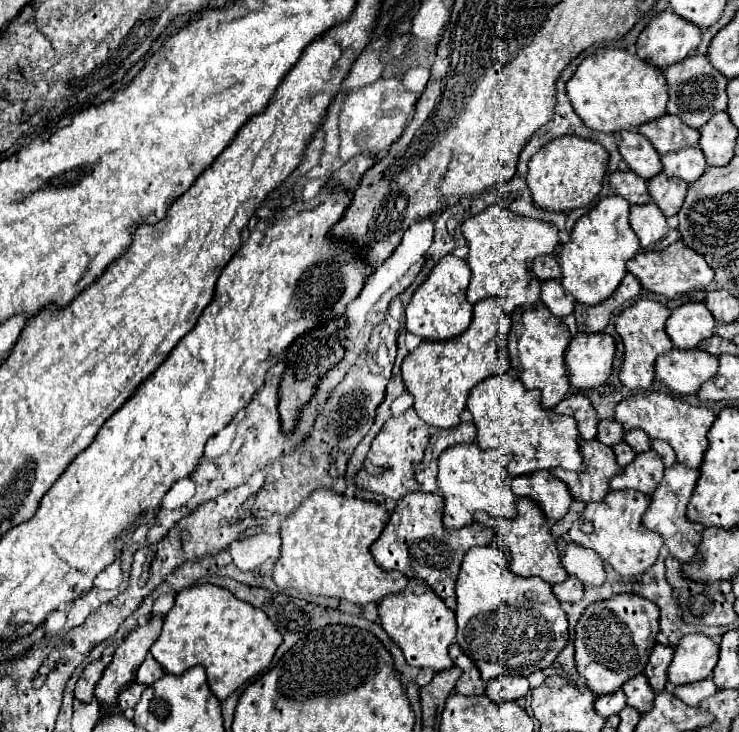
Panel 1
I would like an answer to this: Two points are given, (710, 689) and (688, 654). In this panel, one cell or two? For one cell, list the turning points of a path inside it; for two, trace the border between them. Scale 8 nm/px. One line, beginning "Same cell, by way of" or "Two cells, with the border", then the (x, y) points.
Two cells, with the border (672, 688), (689, 685), (690, 683), (696, 683), (696, 681), (702, 681), (702, 679), (707, 679), (708, 677), (713, 676)

